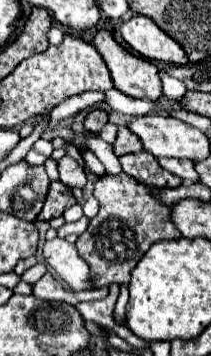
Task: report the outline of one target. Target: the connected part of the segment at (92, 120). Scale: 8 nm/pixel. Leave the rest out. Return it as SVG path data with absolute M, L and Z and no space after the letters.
M97 109L91 111L91 113L87 115L87 119L85 119L85 127L87 127L89 131L93 131L93 133L99 133L105 123L107 123L107 113L105 113L105 111L97 111Z

